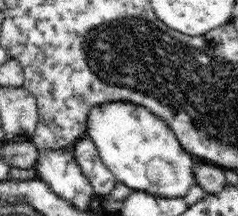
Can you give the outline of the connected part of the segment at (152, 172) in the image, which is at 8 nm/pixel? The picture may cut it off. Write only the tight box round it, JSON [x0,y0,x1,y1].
[86,102,197,199]

